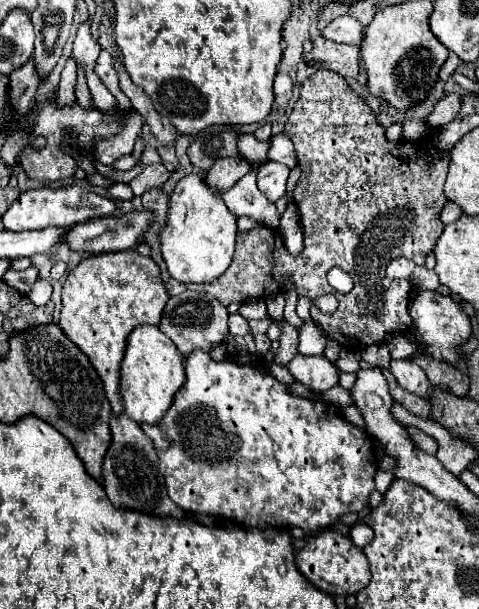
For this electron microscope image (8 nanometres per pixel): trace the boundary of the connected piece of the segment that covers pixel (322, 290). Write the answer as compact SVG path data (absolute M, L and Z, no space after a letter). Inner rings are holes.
M318 70L310 78L302 82L302 92L298 102L294 104L292 114L288 116L284 124L284 134L292 140L298 166L302 170L302 176L294 190L294 204L300 212L300 220L304 226L304 252L300 256L288 254L284 250L282 236L270 228L256 226L254 230L246 234L238 234L236 238L236 252L232 258L232 264L228 270L214 280L212 284L180 284L178 280L172 280L164 258L160 254L160 242L156 236L156 222L166 220L168 212L168 196L160 190L148 190L142 196L142 204L146 210L154 212L154 220L150 228L144 232L144 242L152 248L152 260L162 270L162 282L170 296L184 292L184 288L208 292L214 296L220 304L232 304L232 302L246 302L246 298L268 298L272 294L278 294L278 290L284 288L284 282L290 278L296 282L298 294L306 294L312 300L324 294L334 294L338 298L338 308L332 314L324 314L316 304L310 308L310 316L316 324L322 326L324 334L332 340L336 340L340 346L352 352L362 352L372 344L382 344L386 334L392 332L410 332L412 330L412 318L408 314L412 284L410 282L396 282L386 278L386 266L390 258L404 256L412 260L414 264L422 266L428 252L434 250L444 224L440 222L440 208L446 204L444 198L444 180L448 172L448 160L450 152L442 152L436 148L432 140L422 142L406 142L400 140L398 144L392 144L384 136L384 128L378 124L376 116L370 112L368 104L354 94L354 90L348 86L344 78L340 78L332 70ZM330 268L342 268L346 270L352 280L354 288L348 294L338 294L326 280L326 274Z

